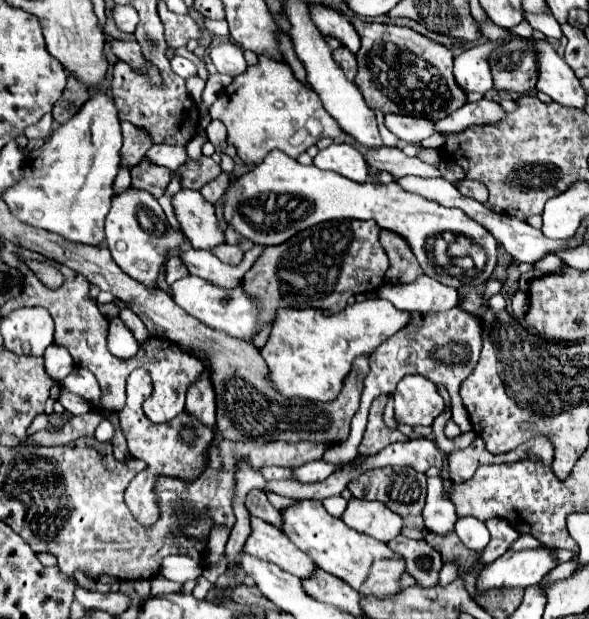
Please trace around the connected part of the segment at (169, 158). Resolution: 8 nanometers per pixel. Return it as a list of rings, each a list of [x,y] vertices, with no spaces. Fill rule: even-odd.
[[[154,144],[146,156],[160,166],[166,166],[170,170],[178,170],[178,166],[184,164],[184,160],[188,160],[186,154],[186,146],[172,146],[172,144]]]

